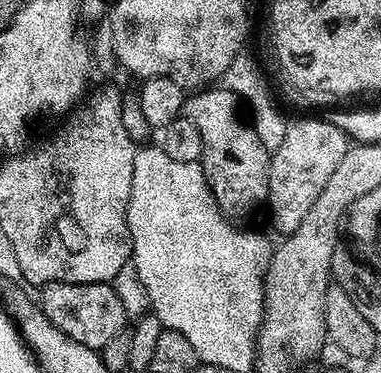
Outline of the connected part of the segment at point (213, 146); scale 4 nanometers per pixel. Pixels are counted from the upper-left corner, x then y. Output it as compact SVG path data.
M202 88L190 93L187 98L187 116L199 128L199 134L203 136L203 152L201 153L201 167L205 169L205 175L209 181L209 187L214 200L221 213L230 220L245 218L253 214L257 209L264 207L268 200L268 172L271 152L259 140L259 136L253 131L252 125L241 115L243 110L242 99L238 98L231 90L224 88Z

